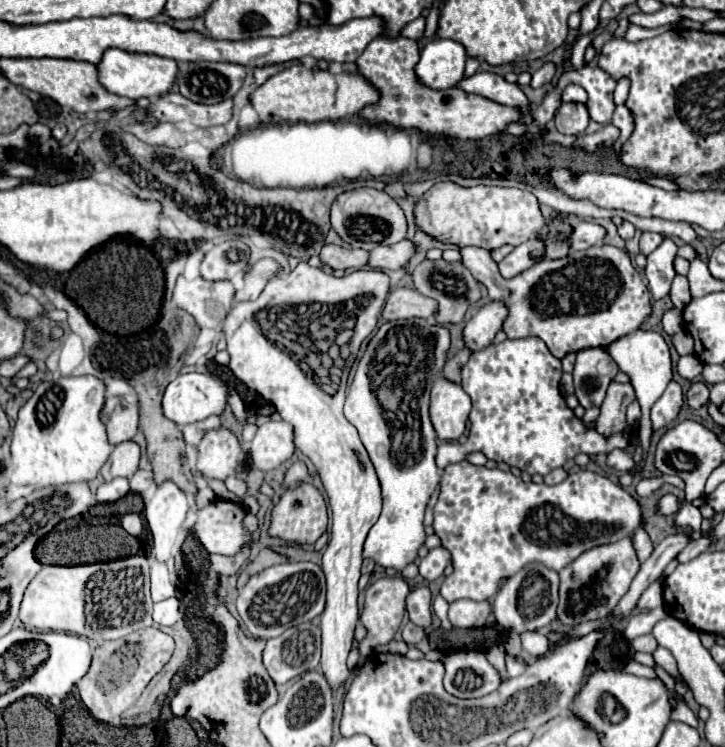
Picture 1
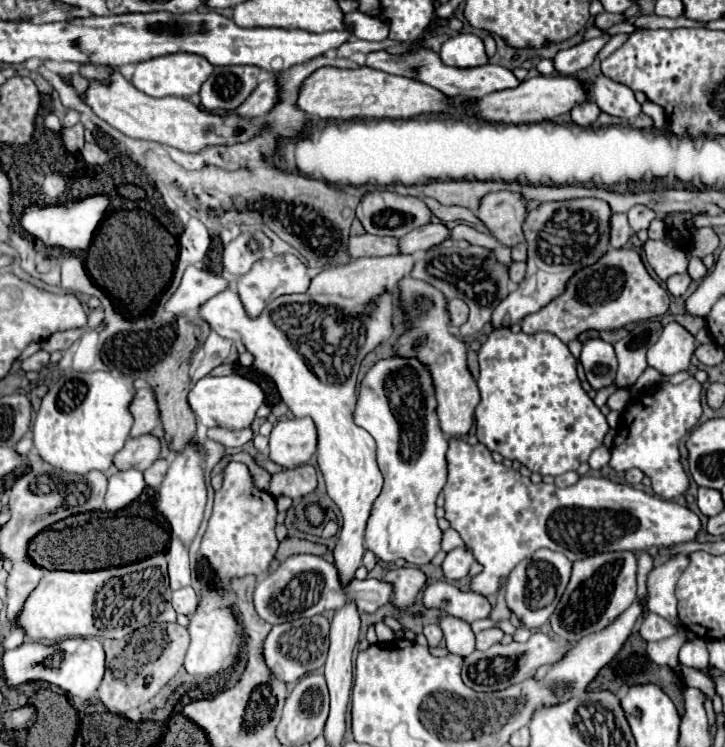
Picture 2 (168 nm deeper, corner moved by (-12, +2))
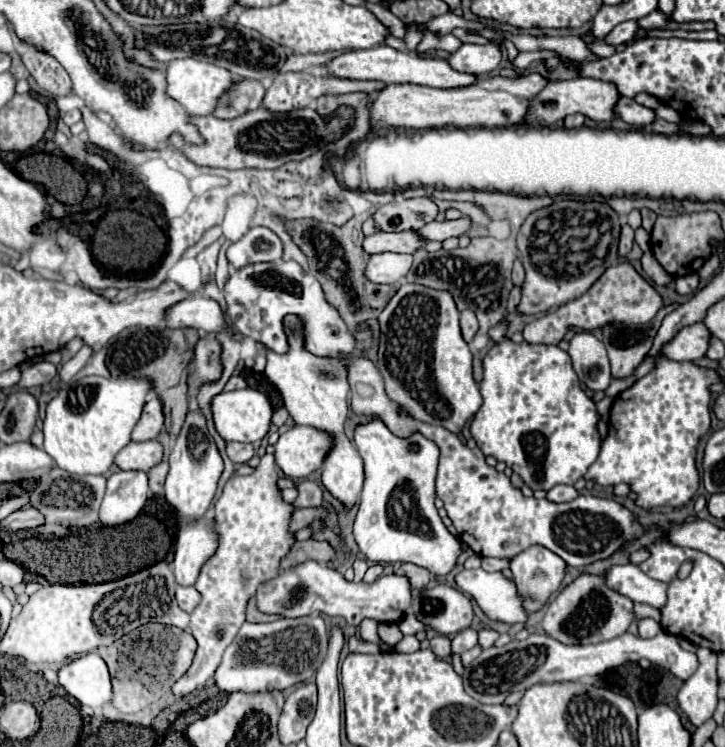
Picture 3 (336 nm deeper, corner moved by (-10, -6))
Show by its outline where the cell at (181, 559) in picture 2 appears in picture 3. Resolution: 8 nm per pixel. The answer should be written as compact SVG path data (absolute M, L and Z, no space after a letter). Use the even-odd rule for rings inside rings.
M204 519L188 523L180 529L174 551L174 575L176 583L182 587L194 585L200 573L200 567L216 551L218 537L212 529L212 523L206 525Z

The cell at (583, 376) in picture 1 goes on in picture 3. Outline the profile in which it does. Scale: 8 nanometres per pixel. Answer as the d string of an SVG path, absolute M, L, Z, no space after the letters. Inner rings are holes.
M576 333L570 341L568 349L572 357L574 371L580 381L586 383L588 389L592 391L606 391L612 375L610 375L610 361L606 355L604 343L592 335L592 333Z

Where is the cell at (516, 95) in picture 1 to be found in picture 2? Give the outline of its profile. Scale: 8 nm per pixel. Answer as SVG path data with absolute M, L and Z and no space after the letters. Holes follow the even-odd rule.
M416 49L416 51L404 51L398 55L390 55L388 51L372 51L366 53L366 67L378 69L378 71L386 71L386 73L394 73L394 75L404 75L404 77L412 77L416 81L422 81L426 85L432 85L440 91L444 91L450 97L472 97L472 99L482 99L494 91L502 91L502 89L510 89L516 87L520 81L514 77L512 71L500 67L500 65L480 65L480 67L450 67L444 65L440 55L434 53L432 49Z

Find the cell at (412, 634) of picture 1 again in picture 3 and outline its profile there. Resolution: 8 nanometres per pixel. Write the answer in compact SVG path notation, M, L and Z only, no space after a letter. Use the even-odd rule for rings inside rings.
M434 635L432 639L430 639L430 649L434 651L434 655L436 657L440 657L440 659L448 659L450 657L450 637L446 637L446 635Z

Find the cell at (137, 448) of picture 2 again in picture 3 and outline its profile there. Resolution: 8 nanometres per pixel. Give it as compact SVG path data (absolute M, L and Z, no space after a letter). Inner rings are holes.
M130 441L118 455L116 465L122 471L150 471L162 461L162 445L158 441Z

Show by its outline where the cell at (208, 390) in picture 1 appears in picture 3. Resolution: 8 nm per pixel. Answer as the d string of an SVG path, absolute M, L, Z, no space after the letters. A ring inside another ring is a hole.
M246 382L246 389L234 389L234 391L222 391L212 397L210 403L214 427L220 433L224 441L242 441L242 443L254 443L260 441L270 427L272 417L272 405L264 393L250 388Z

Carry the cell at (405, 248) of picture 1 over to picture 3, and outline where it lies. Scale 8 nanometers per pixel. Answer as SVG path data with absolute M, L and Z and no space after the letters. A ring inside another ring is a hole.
M462 217L456 221L434 221L420 229L420 237L424 241L446 241L450 237L460 237L470 229L470 219Z

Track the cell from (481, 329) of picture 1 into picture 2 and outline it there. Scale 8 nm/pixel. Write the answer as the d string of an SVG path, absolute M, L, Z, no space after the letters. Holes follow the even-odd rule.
M570 199L540 203L528 211L522 225L528 245L528 269L526 277L514 293L510 293L494 311L494 327L510 327L520 323L526 315L540 311L552 299L564 293L570 277L594 265L610 247L610 205L602 199Z

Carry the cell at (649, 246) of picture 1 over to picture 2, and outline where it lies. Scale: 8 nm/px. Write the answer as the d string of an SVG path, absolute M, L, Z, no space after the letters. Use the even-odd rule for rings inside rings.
M652 219L650 227L648 227L648 237L650 239L666 239L666 225L662 223L662 219Z

